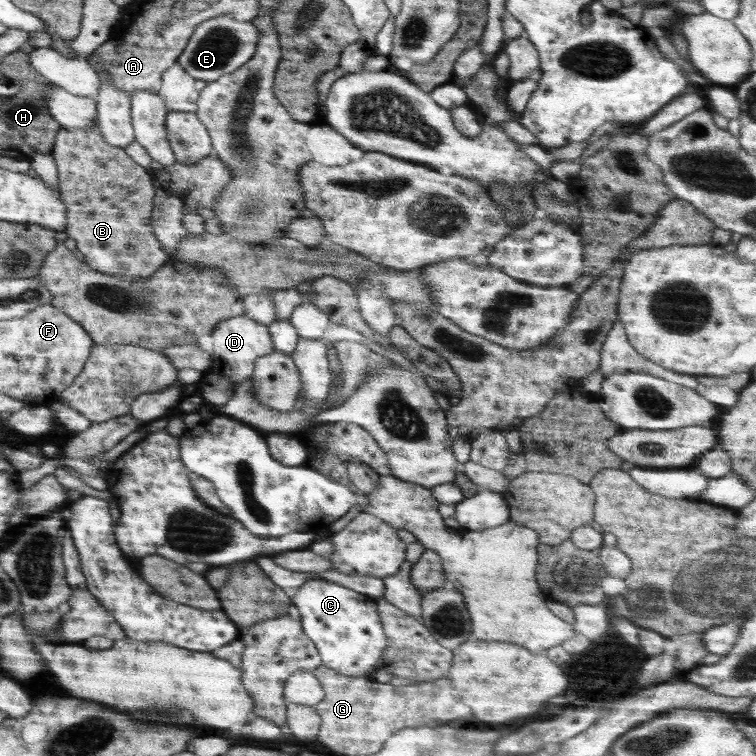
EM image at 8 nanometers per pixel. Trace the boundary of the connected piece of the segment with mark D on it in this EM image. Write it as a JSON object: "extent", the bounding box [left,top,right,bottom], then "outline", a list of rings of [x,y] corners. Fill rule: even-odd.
{"extent":[210,315,274,383],"outline":[[[243,315],[223,320],[212,329],[211,335],[213,361],[210,369],[236,383],[249,379],[256,361],[274,348],[268,327]]]}

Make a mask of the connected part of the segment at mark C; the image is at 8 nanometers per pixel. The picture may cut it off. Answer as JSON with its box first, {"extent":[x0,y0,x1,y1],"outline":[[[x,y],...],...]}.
{"extent":[293,576,388,677],"outline":[[[319,576],[304,582],[293,597],[293,602],[301,615],[304,634],[314,642],[320,654],[322,665],[335,670],[339,674],[350,677],[371,676],[378,668],[379,659],[382,657],[388,638],[384,634],[378,606],[370,595],[360,594],[351,588],[336,584]]]}

